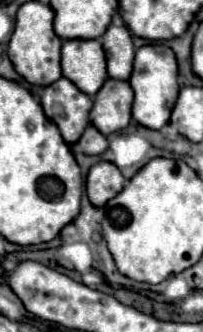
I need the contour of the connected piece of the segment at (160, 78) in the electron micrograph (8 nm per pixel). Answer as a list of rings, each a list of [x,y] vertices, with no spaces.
[[[145,44],[135,52],[135,66],[129,78],[129,84],[135,92],[133,100],[133,118],[151,130],[159,130],[163,124],[169,122],[173,104],[179,94],[177,84],[177,60],[171,48],[163,44]]]

